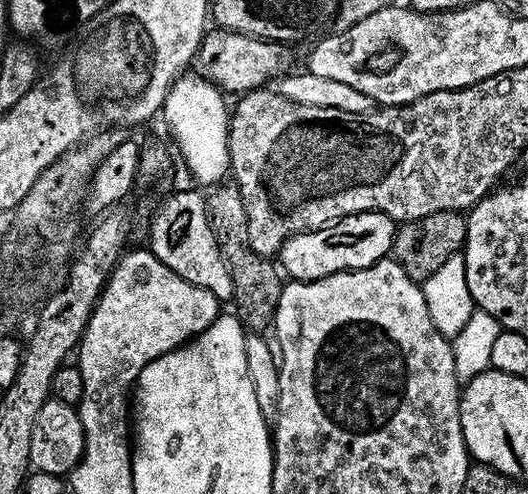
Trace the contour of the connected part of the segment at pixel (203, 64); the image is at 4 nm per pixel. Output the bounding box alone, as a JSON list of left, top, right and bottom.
[196,29,286,93]

